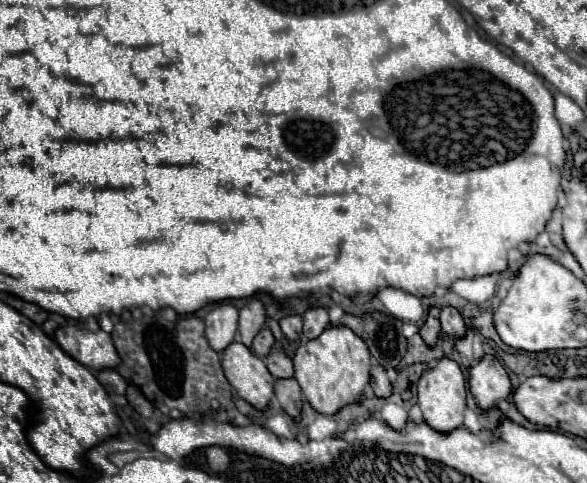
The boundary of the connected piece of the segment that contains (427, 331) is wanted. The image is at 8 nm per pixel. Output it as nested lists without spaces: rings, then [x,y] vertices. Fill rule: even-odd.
[[[430,306],[428,310],[428,318],[424,320],[424,324],[420,326],[420,336],[424,338],[424,342],[428,346],[432,346],[440,334],[440,322],[438,322],[438,316],[440,316],[440,308],[436,306]]]

